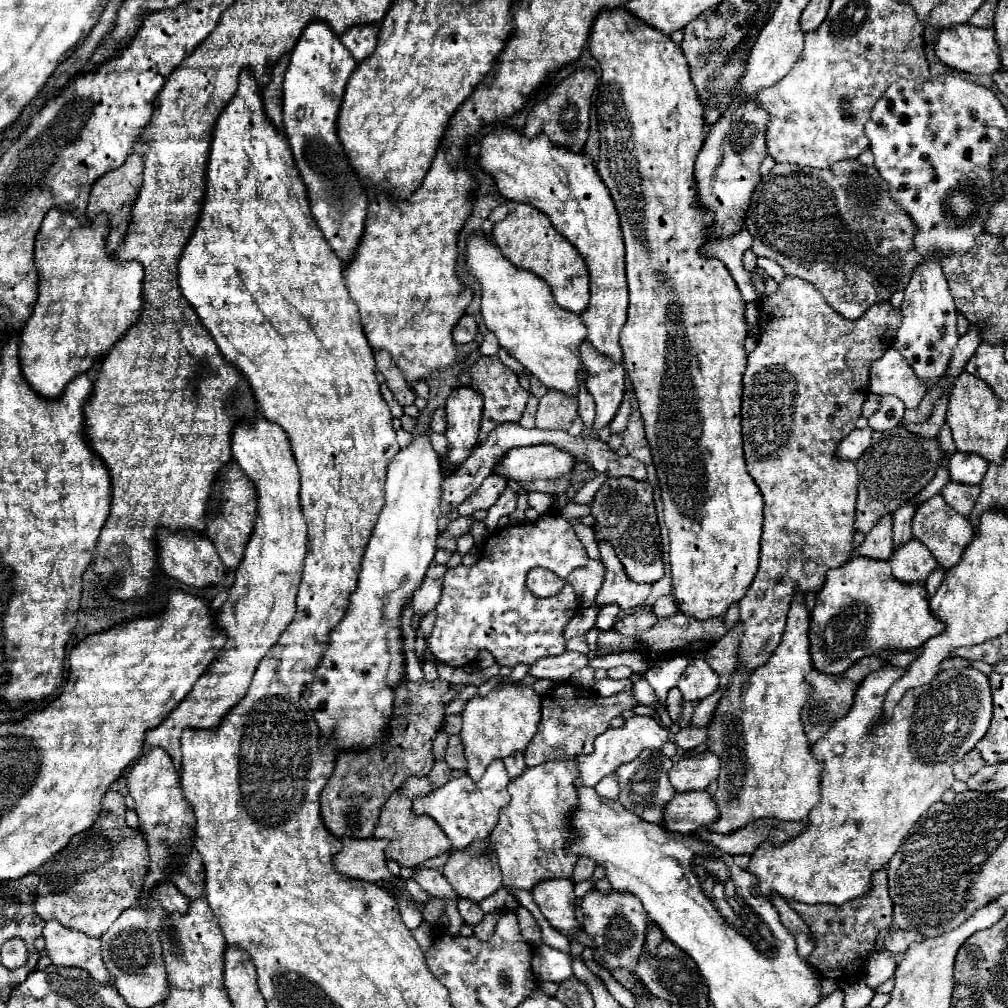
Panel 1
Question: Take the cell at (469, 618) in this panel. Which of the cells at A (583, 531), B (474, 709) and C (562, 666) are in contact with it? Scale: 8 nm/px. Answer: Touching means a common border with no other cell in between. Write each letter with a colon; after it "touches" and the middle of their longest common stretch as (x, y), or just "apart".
A: touches (580, 540)
B: apart
C: touches (547, 656)

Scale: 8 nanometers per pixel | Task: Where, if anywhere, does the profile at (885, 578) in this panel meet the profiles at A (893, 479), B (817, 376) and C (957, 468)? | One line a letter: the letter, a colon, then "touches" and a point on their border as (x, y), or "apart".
A: apart
B: touches (834, 568)
C: apart

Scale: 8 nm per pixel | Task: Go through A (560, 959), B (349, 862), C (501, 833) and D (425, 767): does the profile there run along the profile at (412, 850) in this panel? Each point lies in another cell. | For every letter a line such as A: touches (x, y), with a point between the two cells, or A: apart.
A: apart
B: touches (387, 845)
C: apart
D: touches (394, 793)

